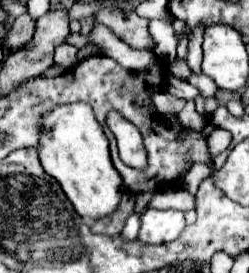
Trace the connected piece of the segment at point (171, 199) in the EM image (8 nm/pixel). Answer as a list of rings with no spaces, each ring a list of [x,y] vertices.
[[[170,187],[166,191],[158,191],[148,207],[180,209],[180,211],[186,212],[196,209],[196,199],[194,199],[194,195],[190,195],[188,191],[184,191],[180,187]]]

